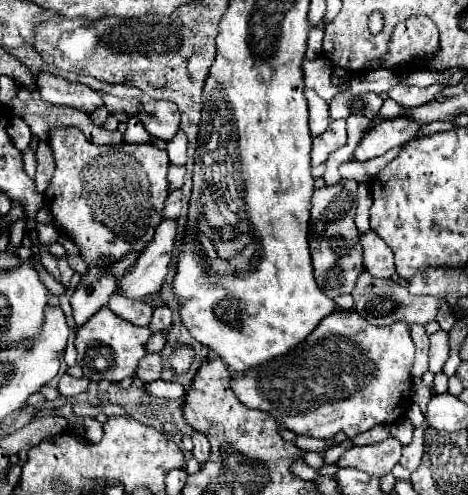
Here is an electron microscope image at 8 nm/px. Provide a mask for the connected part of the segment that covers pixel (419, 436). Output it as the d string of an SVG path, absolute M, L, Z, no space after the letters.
M416 429L412 443L410 445L404 445L402 459L400 459L400 465L406 467L408 471L418 469L420 459L422 459L422 453L424 453L424 445L422 443L424 443L424 431L422 429Z

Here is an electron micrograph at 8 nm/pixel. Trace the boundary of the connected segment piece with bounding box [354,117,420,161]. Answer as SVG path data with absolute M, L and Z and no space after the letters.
M406 117L382 121L380 125L372 127L362 137L362 141L358 143L358 147L354 151L354 159L356 161L368 161L368 159L380 157L388 149L394 149L402 143L408 143L416 135L418 129L420 127L414 121L408 121Z

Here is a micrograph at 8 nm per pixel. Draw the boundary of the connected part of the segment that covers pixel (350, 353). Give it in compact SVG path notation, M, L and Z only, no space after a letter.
M338 309L322 319L320 325L296 349L264 365L248 369L246 373L232 373L230 387L246 407L270 413L280 425L296 435L332 439L338 431L344 431L352 439L374 425L392 425L398 421L398 415L404 413L410 401L412 361L414 341L406 323L374 327L356 311Z

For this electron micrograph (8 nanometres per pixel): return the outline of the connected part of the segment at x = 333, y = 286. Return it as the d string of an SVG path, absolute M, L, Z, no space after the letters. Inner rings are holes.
M342 179L336 185L324 185L322 189L316 189L312 195L312 235L310 235L310 255L312 255L312 269L314 279L318 287L330 297L336 299L342 293L352 293L358 275L362 269L362 245L360 245L360 233L354 225L354 197L356 197L358 181L354 179ZM320 225L322 229L316 231L314 227Z

